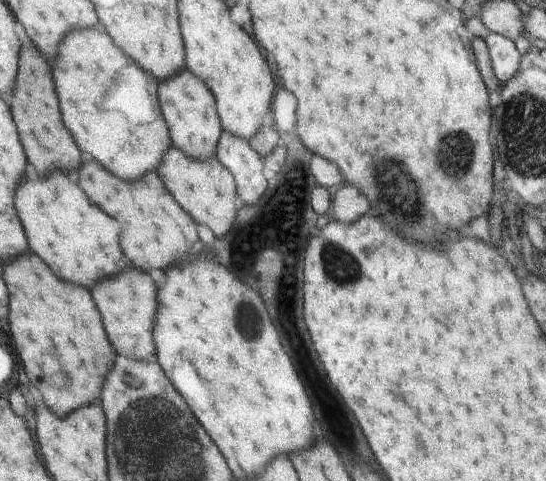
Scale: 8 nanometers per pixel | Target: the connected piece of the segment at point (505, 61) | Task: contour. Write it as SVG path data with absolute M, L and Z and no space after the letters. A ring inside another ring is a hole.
M491 32L485 39L494 75L501 83L511 80L519 68L521 54L514 42L503 35Z

